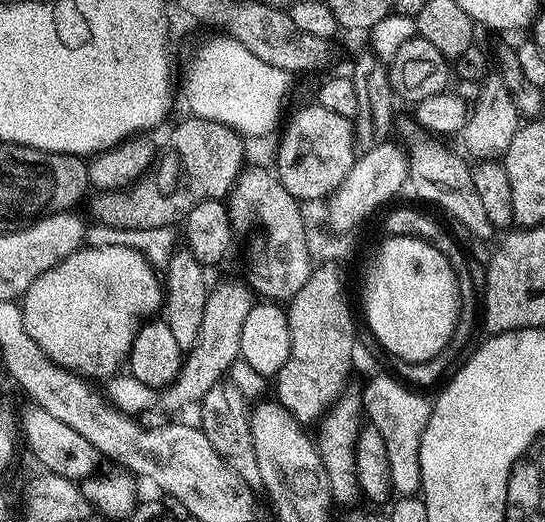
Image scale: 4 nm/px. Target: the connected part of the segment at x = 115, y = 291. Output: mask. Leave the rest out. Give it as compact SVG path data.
M83 246L32 281L20 300L24 329L61 367L94 381L105 380L129 356L140 320L162 306L164 287L154 274L151 263L132 248Z

